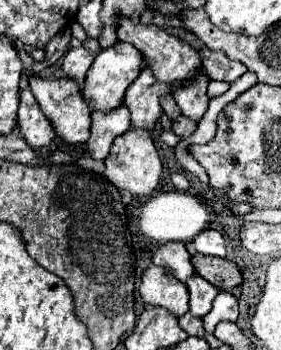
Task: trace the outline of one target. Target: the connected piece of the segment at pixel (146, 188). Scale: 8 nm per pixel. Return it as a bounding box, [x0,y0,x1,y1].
[103,130,161,198]

